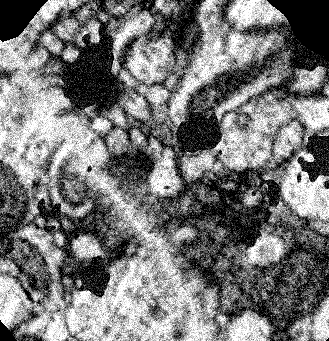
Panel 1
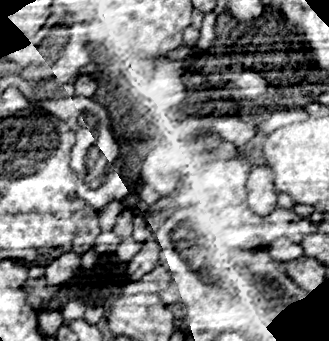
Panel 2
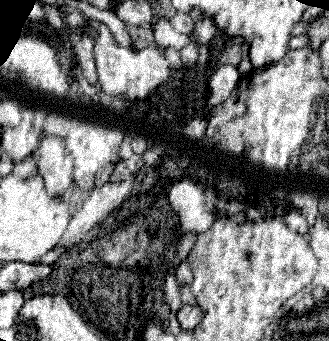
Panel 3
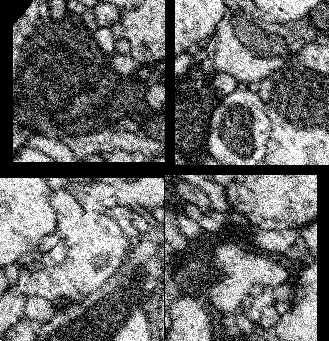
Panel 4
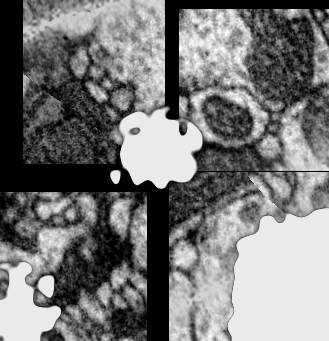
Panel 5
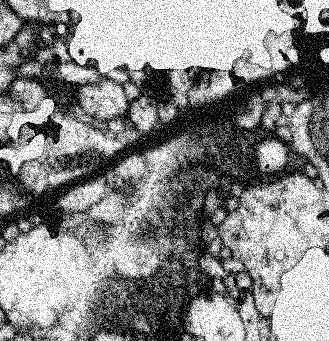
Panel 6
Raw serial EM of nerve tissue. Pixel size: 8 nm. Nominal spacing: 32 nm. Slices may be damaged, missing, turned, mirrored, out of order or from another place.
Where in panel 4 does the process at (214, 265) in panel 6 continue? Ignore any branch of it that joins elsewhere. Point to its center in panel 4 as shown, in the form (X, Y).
(104, 38)

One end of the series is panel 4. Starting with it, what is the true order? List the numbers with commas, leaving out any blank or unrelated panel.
4, 5, 3, 2, 1, 6

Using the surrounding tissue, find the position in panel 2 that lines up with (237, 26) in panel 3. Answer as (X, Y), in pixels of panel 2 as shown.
(23, 309)

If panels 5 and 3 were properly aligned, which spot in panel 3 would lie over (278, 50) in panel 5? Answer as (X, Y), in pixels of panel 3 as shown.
(321, 162)

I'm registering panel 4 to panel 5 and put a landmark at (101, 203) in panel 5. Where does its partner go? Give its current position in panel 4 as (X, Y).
(278, 262)

